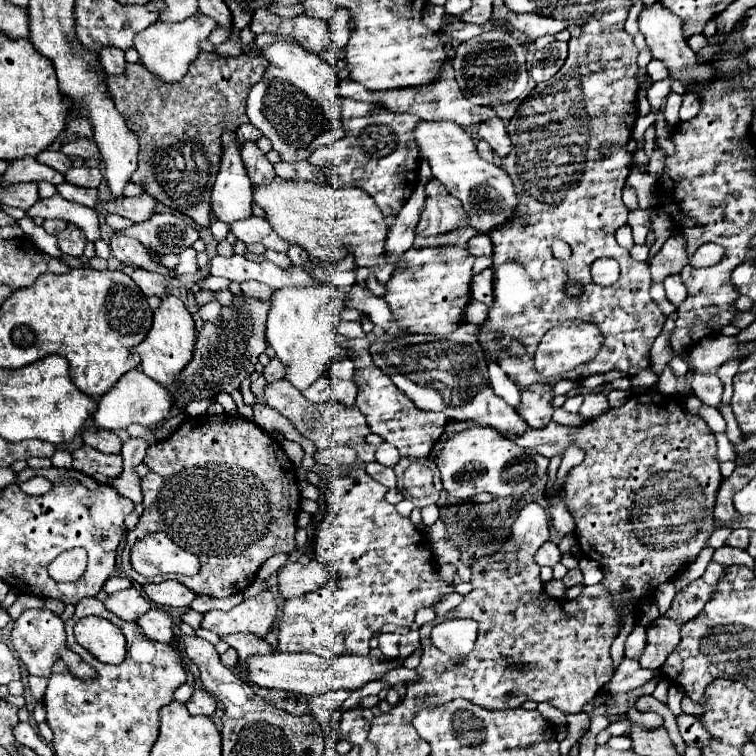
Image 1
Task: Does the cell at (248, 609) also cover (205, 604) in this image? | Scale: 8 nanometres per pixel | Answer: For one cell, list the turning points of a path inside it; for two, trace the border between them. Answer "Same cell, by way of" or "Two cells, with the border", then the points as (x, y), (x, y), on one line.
Two cells, with the border (204, 615), (209, 610), (229, 611), (244, 600)

